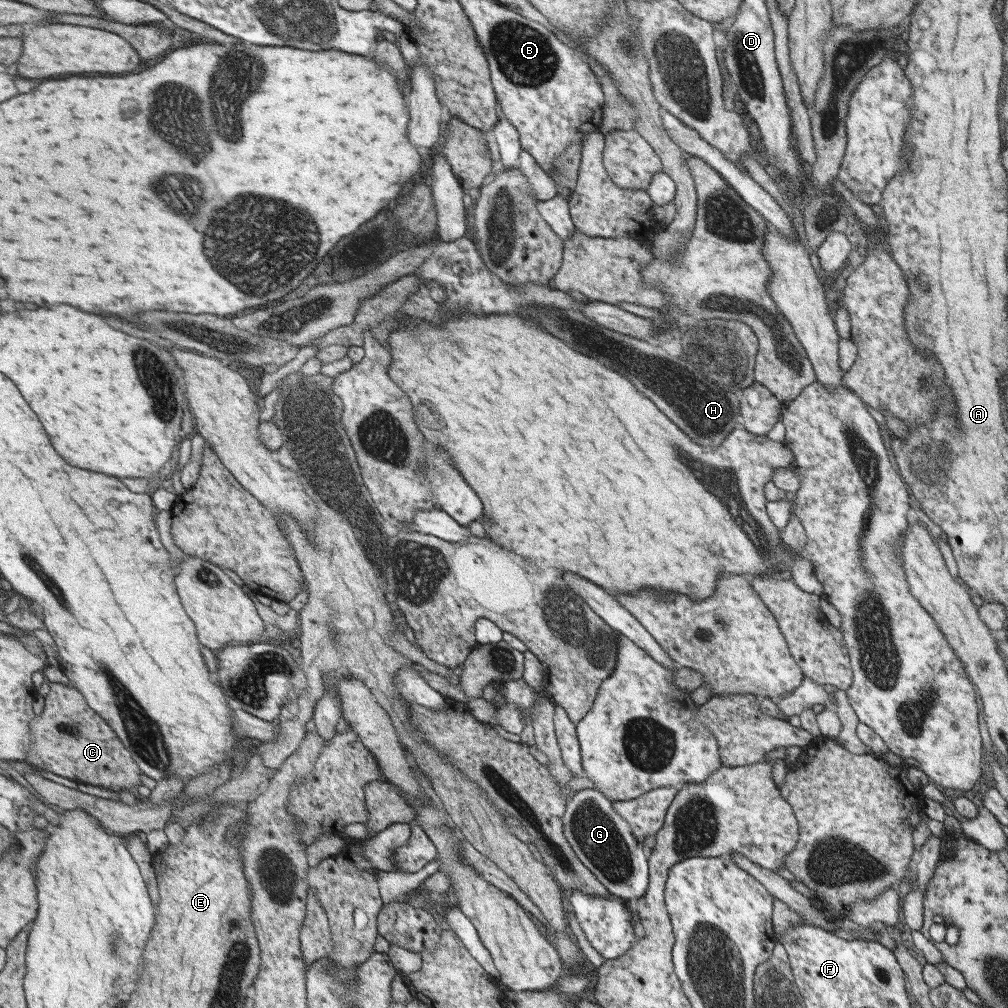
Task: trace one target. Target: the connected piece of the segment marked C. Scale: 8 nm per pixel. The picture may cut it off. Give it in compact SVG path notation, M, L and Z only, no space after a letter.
M51 683L49 686L49 693L40 701L37 720L33 721L35 741L26 761L39 770L99 786L114 797L121 790L131 792L138 800L146 797L148 793L139 778L143 770L105 717L101 718L101 714L89 706L88 698L72 684Z

